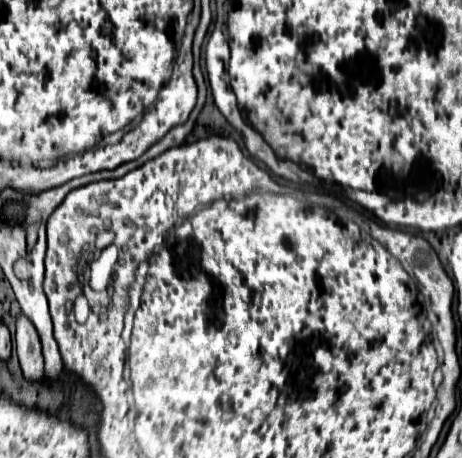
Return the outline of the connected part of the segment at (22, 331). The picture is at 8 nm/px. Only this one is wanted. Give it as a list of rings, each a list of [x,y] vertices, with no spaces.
[[[22,312],[16,316],[16,350],[24,376],[28,380],[40,380],[44,376],[40,338],[34,330],[34,324]]]

